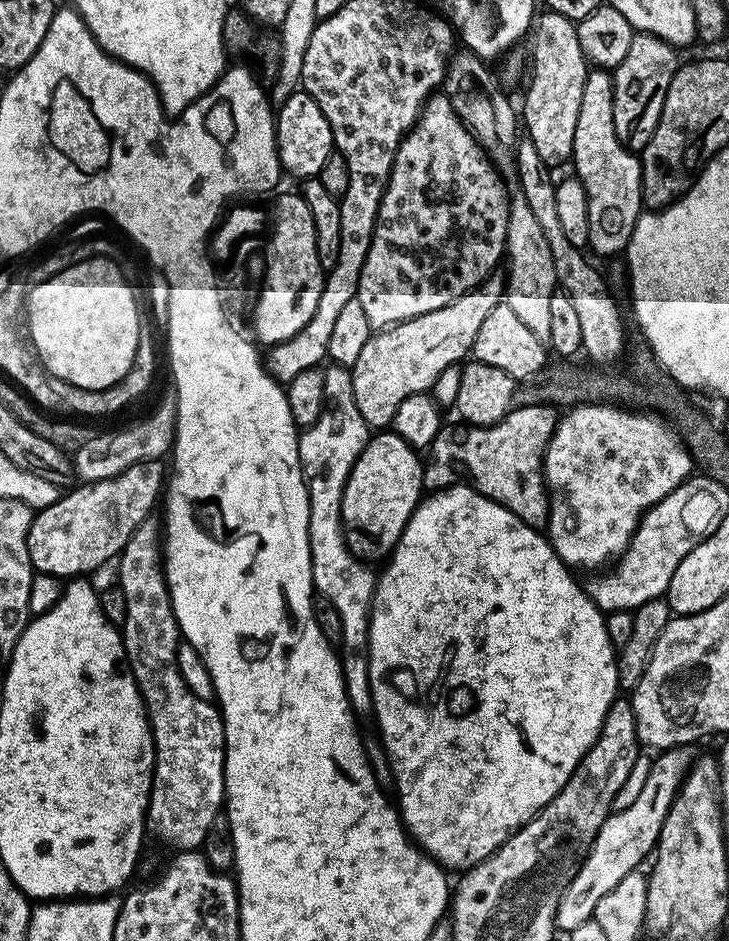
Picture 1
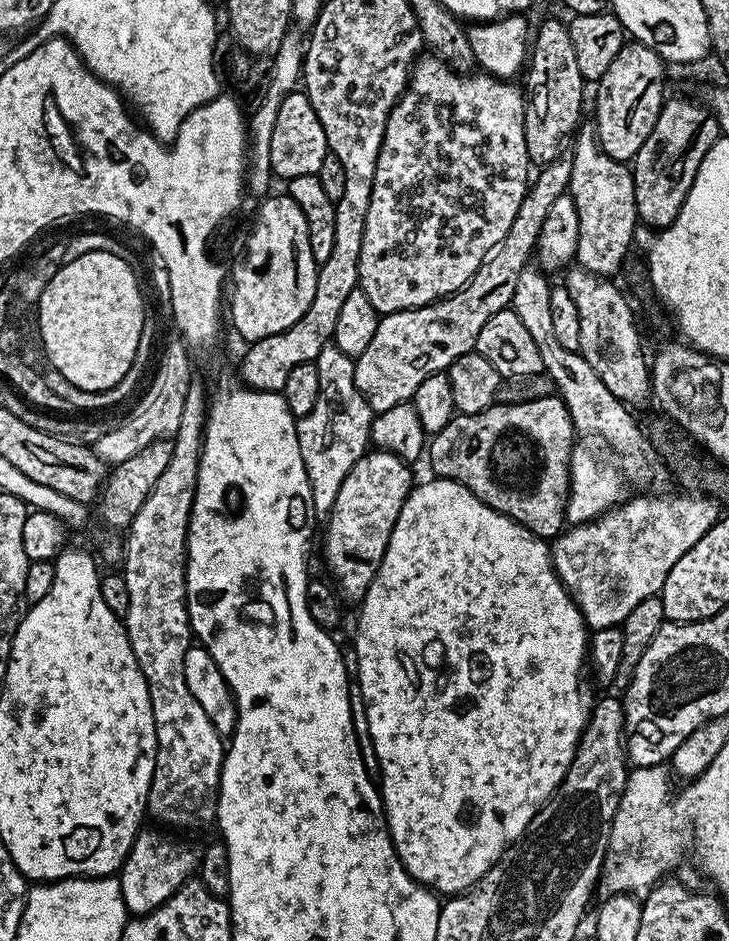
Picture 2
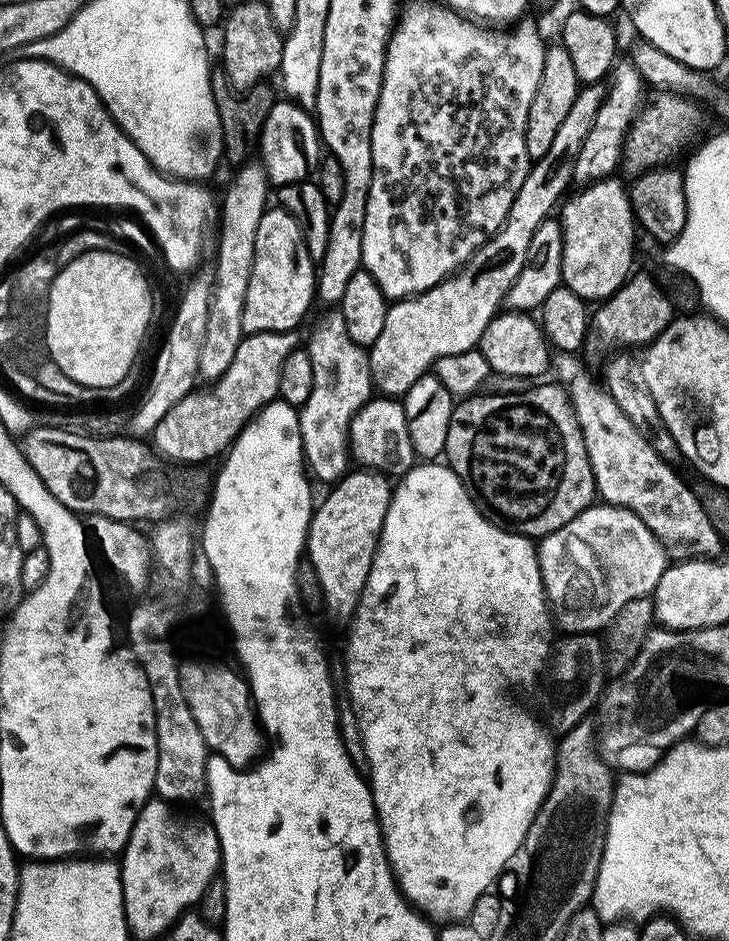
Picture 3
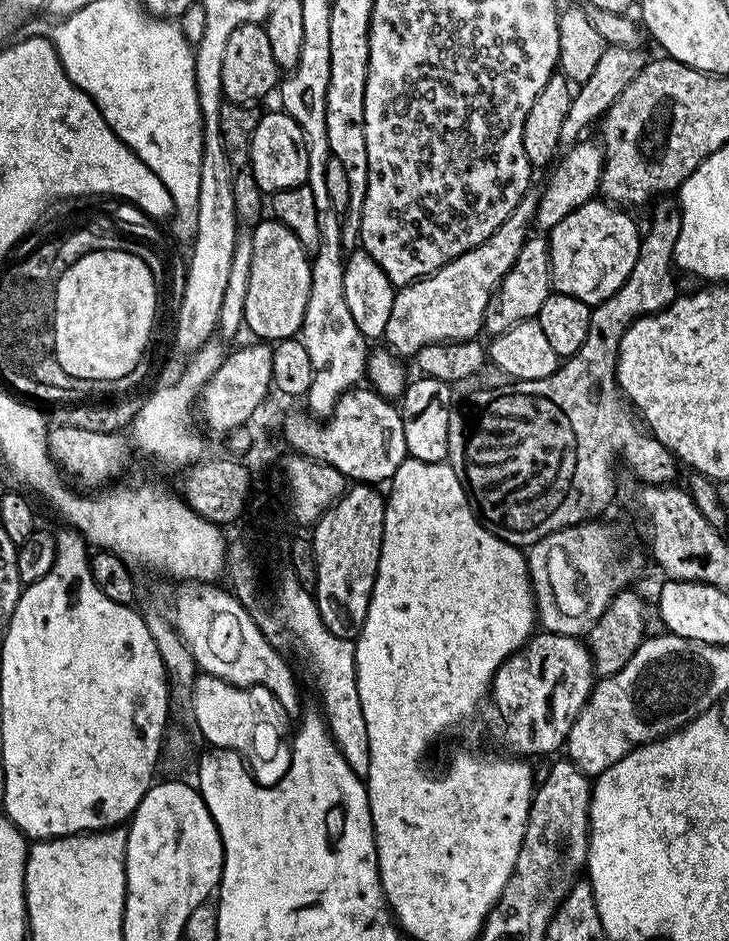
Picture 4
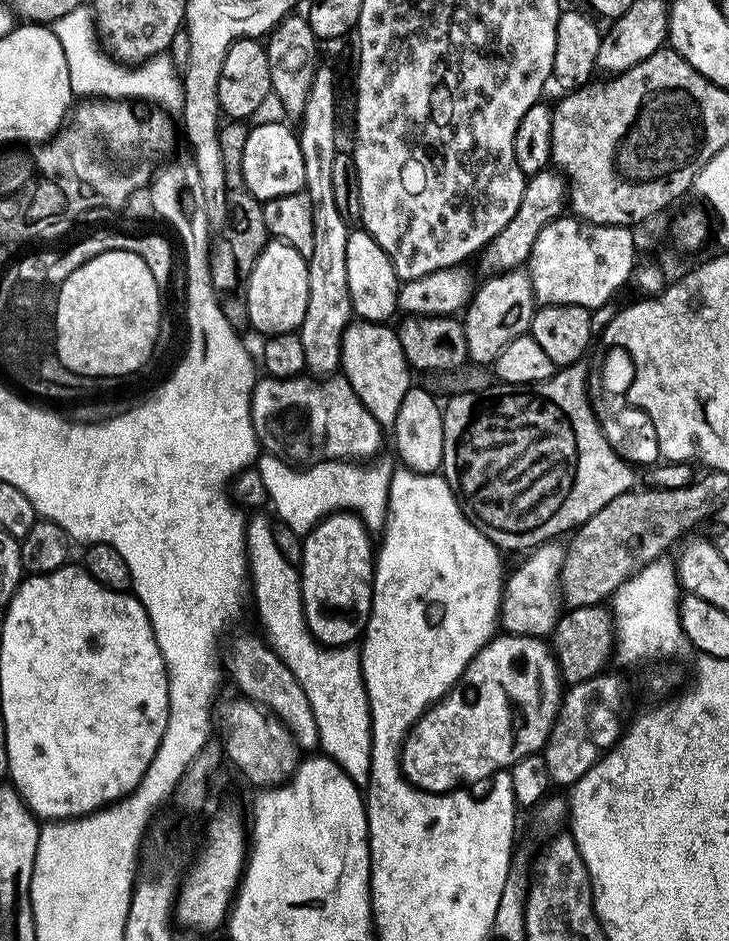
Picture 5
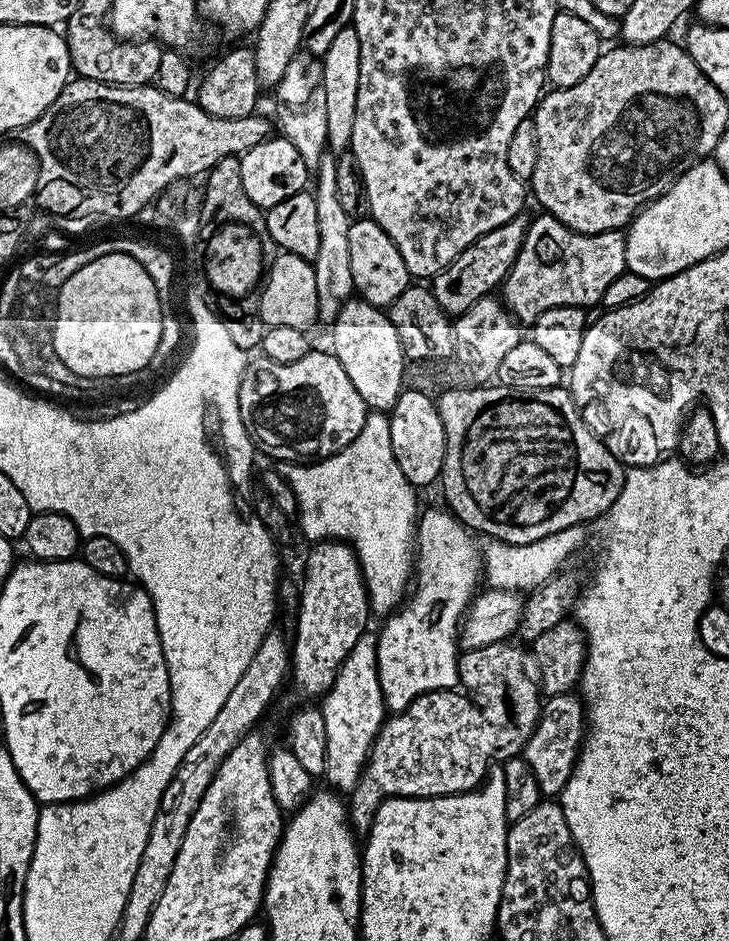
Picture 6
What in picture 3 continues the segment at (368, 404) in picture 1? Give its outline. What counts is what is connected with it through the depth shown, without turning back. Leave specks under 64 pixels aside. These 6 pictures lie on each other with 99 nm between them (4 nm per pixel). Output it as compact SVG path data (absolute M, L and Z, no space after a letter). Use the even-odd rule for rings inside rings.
M603 83L585 84L581 87L580 93L574 98L574 106L570 106L570 114L566 114L566 119L558 126L558 135L554 137L550 150L546 150L546 154L542 154L542 158L535 160L529 167L522 182L522 190L518 190L510 206L510 214L506 214L506 222L464 263L464 267L459 272L452 273L438 286L419 292L416 296L409 296L406 300L397 300L389 307L382 334L378 334L378 342L370 345L368 353L372 382L377 393L388 398L403 397L404 393L410 390L410 386L418 382L418 378L425 376L429 369L436 365L438 358L446 358L446 354L471 352L479 345L482 330L486 330L486 326L490 326L497 312L501 311L502 305L507 301L510 286L514 286L514 278L518 278L518 274L522 274L522 266L526 266L534 230L538 230L538 226L542 226L542 222L557 211L558 205L573 187L572 175L578 150L582 150L586 134L590 134L594 114L598 114L598 106L602 106L605 91Z

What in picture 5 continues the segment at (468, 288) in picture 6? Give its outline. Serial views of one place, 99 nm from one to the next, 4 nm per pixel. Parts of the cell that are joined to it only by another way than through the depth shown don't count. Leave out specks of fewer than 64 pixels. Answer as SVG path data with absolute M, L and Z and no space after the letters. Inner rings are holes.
M545 170L527 177L522 190L522 202L518 202L518 210L502 230L491 240L488 245L479 253L478 260L484 263L485 277L496 276L500 272L509 272L515 268L524 268L530 258L530 250L534 250L534 241L538 239L538 234L550 223L554 222L562 215L566 208L566 184L561 173L556 170Z

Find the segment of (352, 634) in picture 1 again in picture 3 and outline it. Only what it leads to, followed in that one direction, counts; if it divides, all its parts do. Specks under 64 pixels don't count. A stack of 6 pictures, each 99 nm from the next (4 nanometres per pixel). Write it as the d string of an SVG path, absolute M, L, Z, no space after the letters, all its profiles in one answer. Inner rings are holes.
M340 311L325 312L328 313L313 326L306 343L310 362L314 362L314 390L310 390L310 398L306 398L298 411L307 471L315 479L317 476L320 480L335 482L349 471L348 427L360 407L373 399L374 385L368 361L369 349L350 338L346 318L342 318Z

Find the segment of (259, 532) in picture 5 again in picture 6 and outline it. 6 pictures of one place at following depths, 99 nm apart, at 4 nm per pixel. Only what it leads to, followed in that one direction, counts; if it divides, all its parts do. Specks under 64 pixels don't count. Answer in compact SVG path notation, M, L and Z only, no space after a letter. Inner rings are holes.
M365 632L343 660L339 673L328 692L321 699L320 709L326 727L327 770L325 781L334 792L351 795L368 761L372 744L386 719L384 695L377 672L376 636Z

